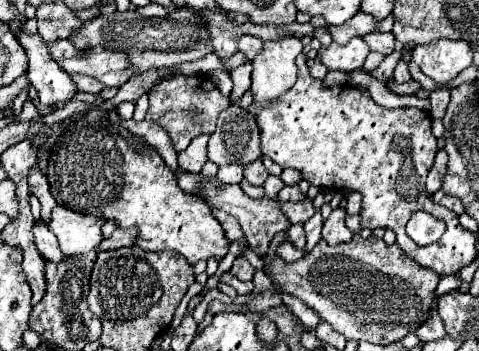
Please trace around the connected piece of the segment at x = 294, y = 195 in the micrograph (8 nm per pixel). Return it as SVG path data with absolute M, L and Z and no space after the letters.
M292 184L292 186L284 186L284 188L278 192L278 200L280 200L280 202L286 202L286 200L298 202L298 200L304 200L304 194L300 194L298 184Z

